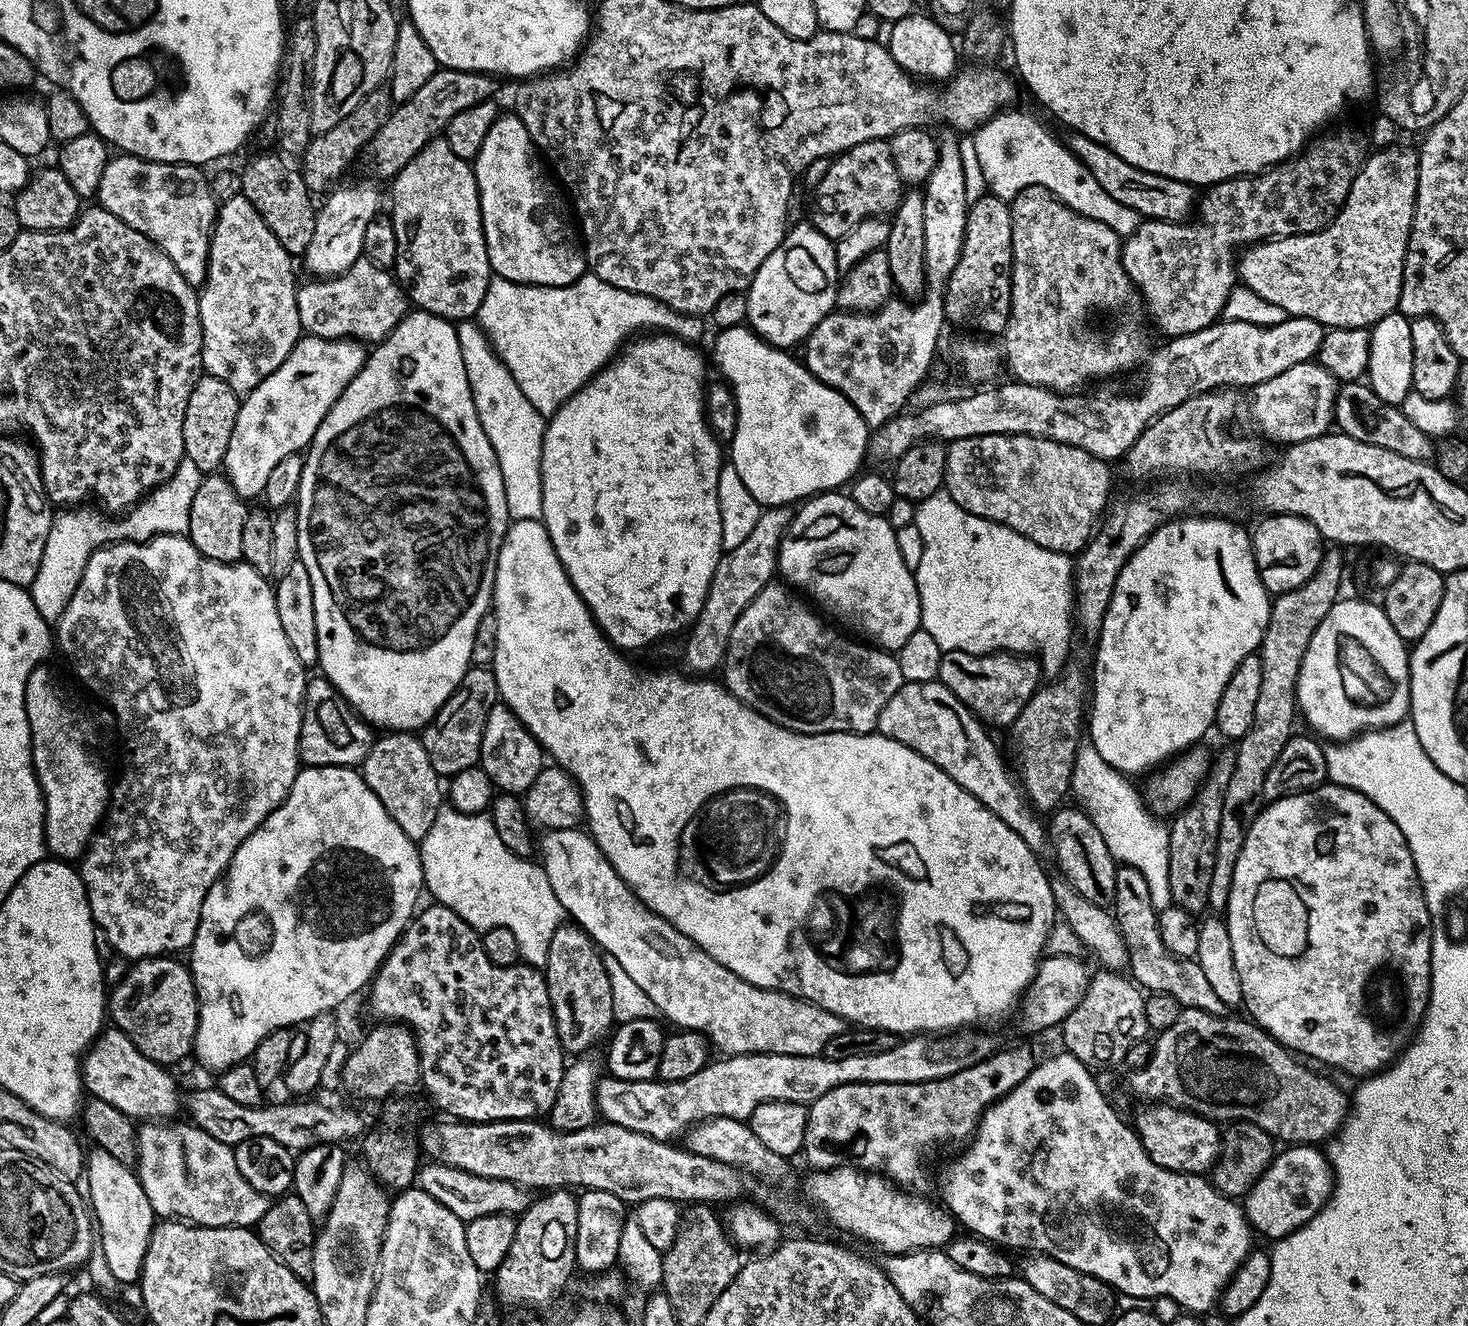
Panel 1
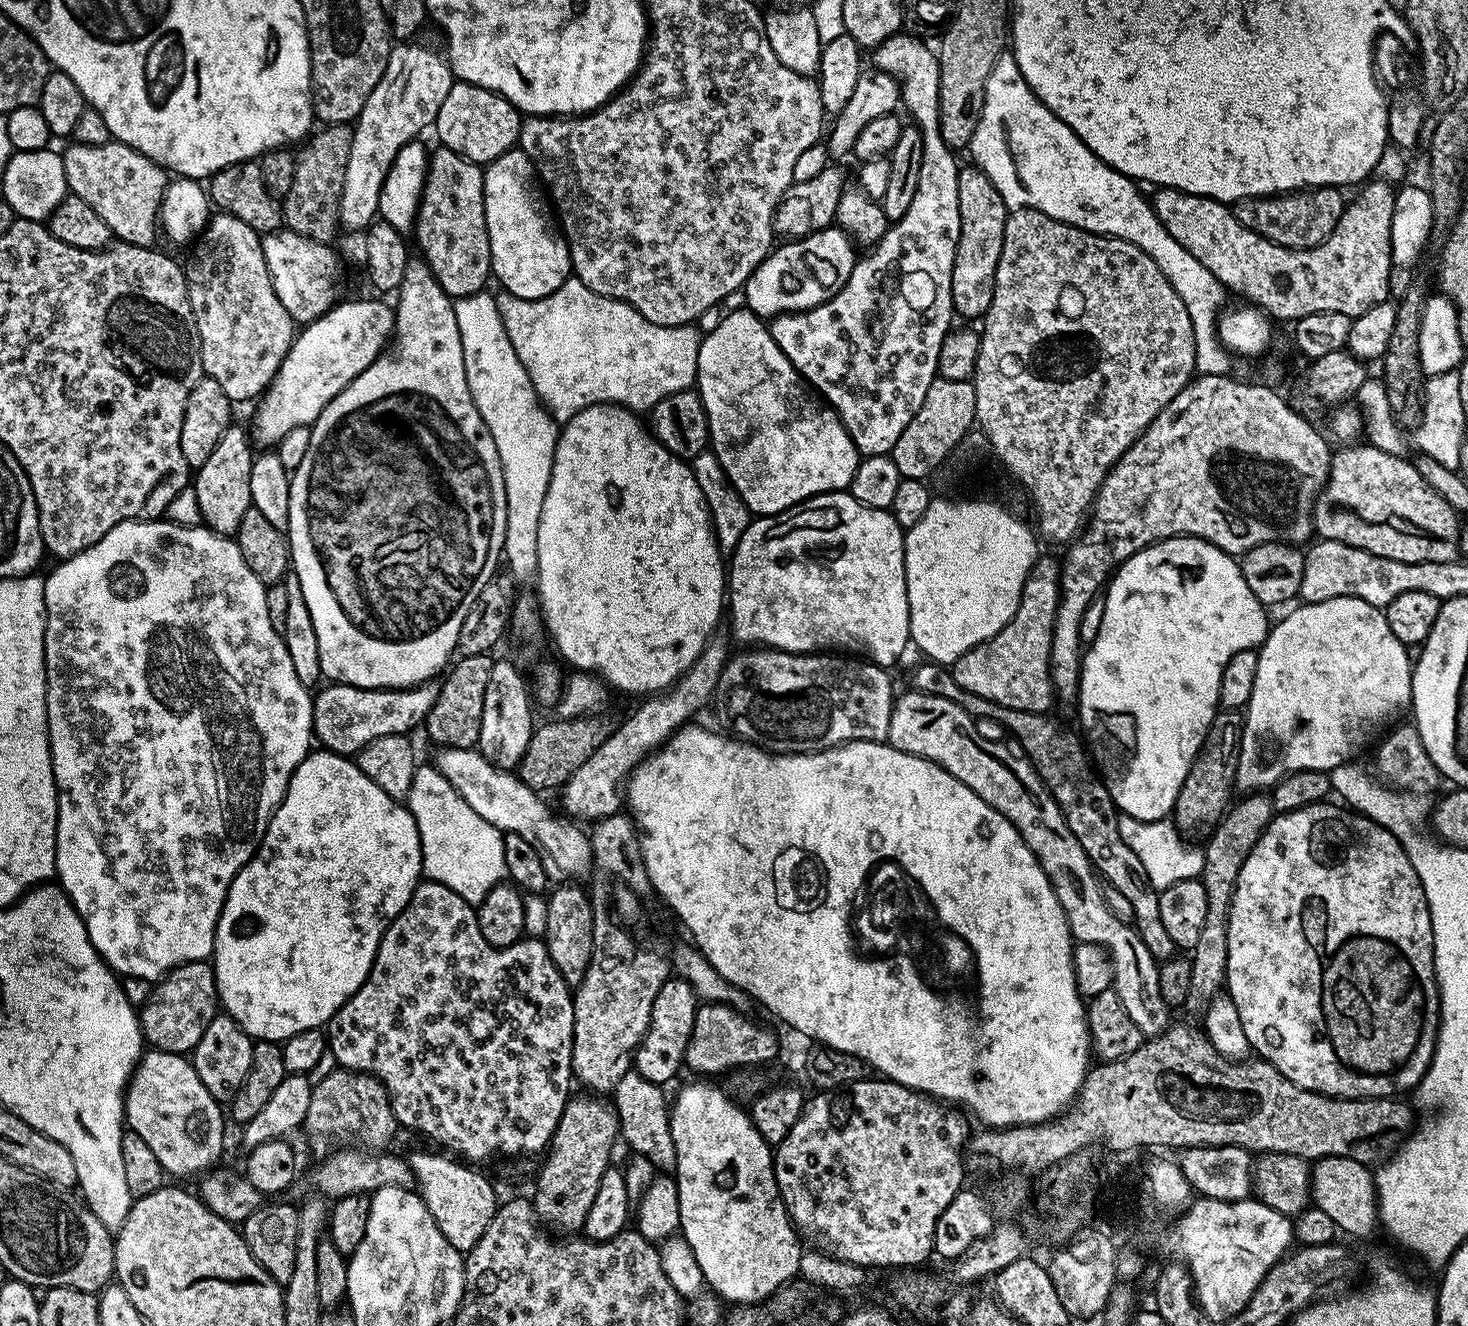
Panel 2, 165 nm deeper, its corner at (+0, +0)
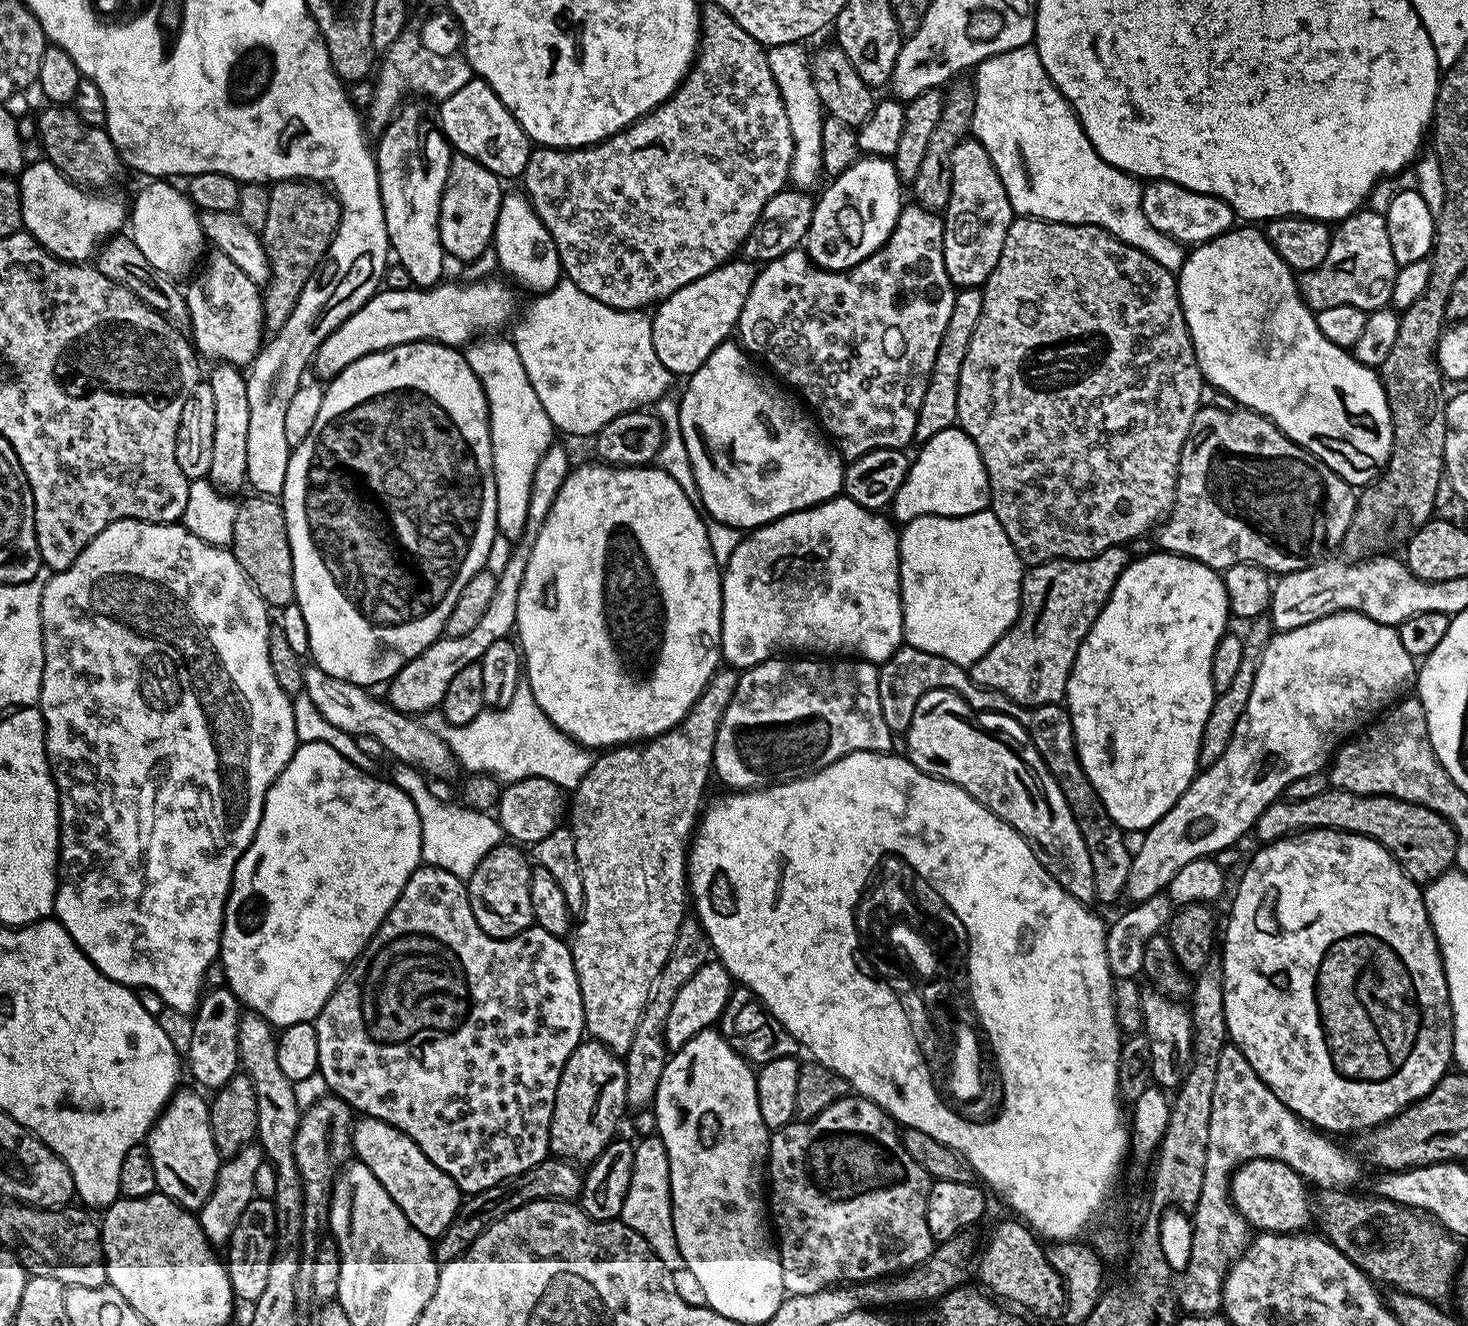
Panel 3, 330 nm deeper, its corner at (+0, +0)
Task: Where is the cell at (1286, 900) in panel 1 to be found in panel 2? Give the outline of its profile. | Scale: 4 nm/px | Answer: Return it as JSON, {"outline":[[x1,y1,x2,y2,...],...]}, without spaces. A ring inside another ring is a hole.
{"outline":[[1321,802,1311,804,1305,808,1299,808,1293,812,1281,812,1273,815,1272,821,1266,826,1262,838,1250,850,1250,858,1242,866,1242,874,1238,874,1238,882,1232,899,1232,909,1228,915,1228,971,1226,973,1226,995,1232,999,1234,1006,1238,1006,1238,1018,1242,1018,1242,1030,1246,1030,1249,1049,1259,1059,1268,1060,1279,1072,1294,1086,1302,1086,1311,1092,1320,1092,1323,1096,1340,1096,1344,1100,1374,1100,1378,1096,1399,1097,1408,1094,1419,1084,1420,1079,1426,1074,1430,1066,1432,1056,1436,1052,1436,1034,1440,1031,1440,990,1436,982,1436,959,1434,958,1434,934,1432,933,1432,919,1430,918,1430,906,1426,902,1426,894,1422,890,1422,882,1416,877,1414,866,1406,854,1406,850,1400,845,1400,839,1389,828,1375,824,1368,816,1361,816,1355,810,1349,810,1339,803]]}

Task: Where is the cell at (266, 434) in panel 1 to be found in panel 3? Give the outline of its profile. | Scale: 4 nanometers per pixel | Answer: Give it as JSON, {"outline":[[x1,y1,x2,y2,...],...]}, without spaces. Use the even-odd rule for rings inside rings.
{"outline":[[476,278,472,284,440,284,437,288,428,288,423,292,417,286,407,289,390,289,385,287,377,291,376,295,368,299,356,313,342,326,332,331,330,348,332,344,332,369,333,373,341,372,358,358,368,356,371,352,381,352,399,344,413,344,415,340,430,340,437,344,449,346,464,346,473,338,481,334,492,334,495,328,500,328,512,316,516,308,516,300,512,292,497,278]]}

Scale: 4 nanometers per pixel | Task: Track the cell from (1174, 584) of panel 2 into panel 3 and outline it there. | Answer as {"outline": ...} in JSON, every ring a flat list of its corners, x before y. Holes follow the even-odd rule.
{"outline":[[1163,550,1155,551,1141,560,1133,559,1122,570,1094,626,1090,626,1086,638,1078,646,1074,666,1068,675,1066,693,1066,707,1068,717,1072,720,1076,753,1090,786,1094,786,1106,814,1110,814,1113,822,1120,829,1137,834,1156,825,1170,810,1170,806,1178,802,1178,798,1192,784,1192,779,1198,775,1198,750,1202,742,1202,726,1206,726,1206,718,1210,718,1212,704,1218,695,1210,678,1210,662,1214,658,1214,646,1218,646,1220,639,1229,631,1228,620,1230,621,1224,577,1215,567,1201,564,1199,560,1191,560,1189,556,1175,556,1174,553]]}

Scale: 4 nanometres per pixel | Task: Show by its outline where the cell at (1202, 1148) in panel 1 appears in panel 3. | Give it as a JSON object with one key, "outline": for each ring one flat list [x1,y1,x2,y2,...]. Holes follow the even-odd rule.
{"outline":[[1258,1158,1236,1169,1232,1174,1232,1183,1228,1185,1228,1194,1236,1212,1253,1229,1260,1232,1286,1232,1300,1234,1314,1220,1314,1204,1310,1199,1309,1185,1290,1166,1277,1160]]}

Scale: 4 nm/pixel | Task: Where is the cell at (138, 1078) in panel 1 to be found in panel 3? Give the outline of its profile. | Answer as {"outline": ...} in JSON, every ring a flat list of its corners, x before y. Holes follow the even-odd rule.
{"outline":[[173,1092,172,1099,165,1104,146,1137,146,1147,154,1162,158,1191,189,1210,198,1210,206,1198,210,1198,210,1190,214,1190,222,1163,222,1157,214,1146,214,1134,210,1130,209,1101,203,1100,199,1096,201,1093,196,1092]]}

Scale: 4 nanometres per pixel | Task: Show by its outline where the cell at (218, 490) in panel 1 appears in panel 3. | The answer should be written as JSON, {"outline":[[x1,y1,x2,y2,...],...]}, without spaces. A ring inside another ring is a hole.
{"outline":[[217,363,207,382,213,388,214,426,212,427,212,452,207,479,232,494,235,488,245,487,246,470,246,430,250,430,250,402,246,402,246,376,237,365]]}

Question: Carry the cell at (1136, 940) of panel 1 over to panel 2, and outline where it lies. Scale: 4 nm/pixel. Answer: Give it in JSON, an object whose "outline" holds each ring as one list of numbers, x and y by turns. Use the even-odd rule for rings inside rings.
{"outline":[[935,662,923,663,912,672,911,687,915,691,950,698,950,702,962,706,962,710,966,710,966,714,970,714,973,720,997,720,1012,731,1013,738,1020,743,1019,751,1036,769,1040,780,1047,786,1048,793,1056,799,1056,805,1060,807,1060,812,1070,826,1074,838,1078,838,1082,850,1086,850,1093,869,1105,881,1108,879,1110,887,1118,890,1118,894,1123,894,1129,900,1130,906,1134,906,1134,927,1139,932,1142,942,1146,942,1146,950,1150,950,1157,962,1169,959,1173,955,1174,945,1170,934,1166,934,1162,926,1162,913,1158,911,1159,891,1153,888,1146,878,1146,869,1138,859,1138,854,1134,854,1134,850,1126,846,1124,836,1120,833,1120,816,1116,803,1110,798,1103,779,1098,778,1097,773,1096,776,1092,773,1093,765,1081,737,1076,737,1070,729,1055,724,1050,718,1051,715,1010,710,986,698,978,698,978,694,970,694,970,690,962,690,962,686,954,682,951,671,945,665]]}

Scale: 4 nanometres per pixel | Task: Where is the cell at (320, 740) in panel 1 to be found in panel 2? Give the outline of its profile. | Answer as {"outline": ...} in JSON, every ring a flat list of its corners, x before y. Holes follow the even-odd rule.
{"outline":[[433,678,428,680,424,684,417,684,415,688,359,688,358,686,350,686,349,684,337,684,335,682,325,683,325,688,321,690,320,693,315,693,312,702,312,731,314,733,315,739,318,741,319,747,321,749,327,750,329,752,336,752,339,756,346,756,349,758,355,757,359,752,364,749,367,744,374,742,378,738,383,736,403,736,405,734,411,733,411,728,416,728,427,721,430,710,434,710,434,702,438,702,438,694,440,693,441,681,439,679]]}

